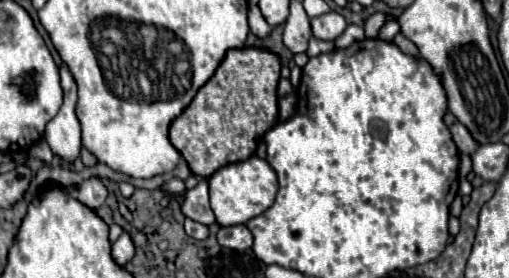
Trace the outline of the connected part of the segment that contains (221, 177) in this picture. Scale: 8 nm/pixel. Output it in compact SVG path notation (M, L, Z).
M252 155L246 161L240 163L230 163L222 169L218 169L210 179L210 205L216 215L216 221L226 227L226 225L242 225L250 221L254 215L260 215L266 211L278 193L278 179L274 169L268 165L268 161Z

